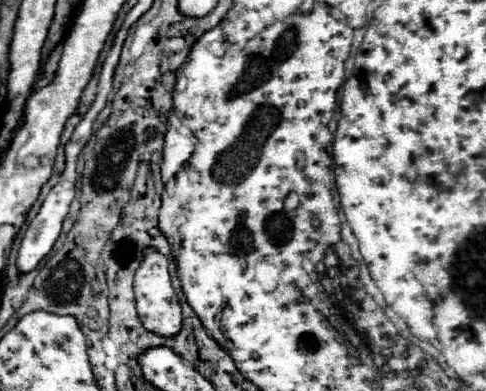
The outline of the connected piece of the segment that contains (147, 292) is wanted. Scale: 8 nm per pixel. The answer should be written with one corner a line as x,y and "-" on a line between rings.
146,250
146,258
136,270
134,278
134,292
136,292
136,310
142,326
158,336
176,336
182,328
182,310
178,304
178,298
170,284
168,274
168,262
166,258
156,250

